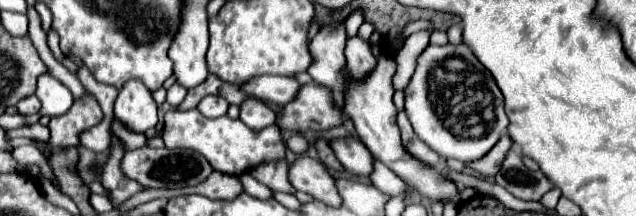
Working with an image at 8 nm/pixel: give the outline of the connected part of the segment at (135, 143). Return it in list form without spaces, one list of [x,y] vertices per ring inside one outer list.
[[[117,119],[111,121],[111,131],[117,133],[117,137],[121,137],[121,145],[125,145],[125,149],[139,149],[139,147],[147,145],[145,135],[133,133],[131,129],[125,129],[125,125],[121,125]]]

